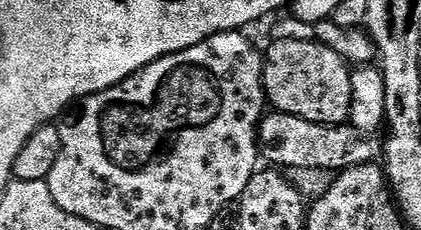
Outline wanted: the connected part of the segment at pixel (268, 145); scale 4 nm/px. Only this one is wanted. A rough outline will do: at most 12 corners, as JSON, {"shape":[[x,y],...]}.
{"shape":[[261,117],[270,165],[328,169],[374,163],[380,139],[348,123]]}

